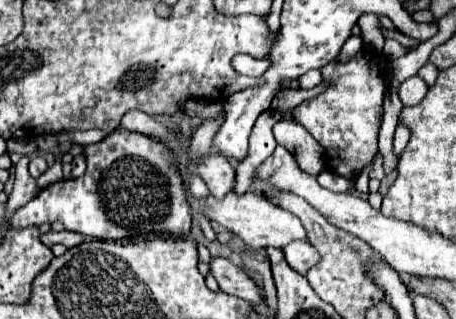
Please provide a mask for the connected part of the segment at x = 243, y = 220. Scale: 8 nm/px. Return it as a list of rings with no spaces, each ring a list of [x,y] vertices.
[[[229,191],[221,201],[217,201],[209,195],[203,213],[205,213],[207,219],[223,225],[227,231],[235,233],[239,239],[243,239],[247,245],[251,245],[255,249],[269,247],[269,245],[283,249],[287,243],[307,237],[301,221],[295,215],[291,215],[289,211],[273,205],[265,197],[255,195],[253,191],[247,191],[243,195],[237,195],[235,191]]]

